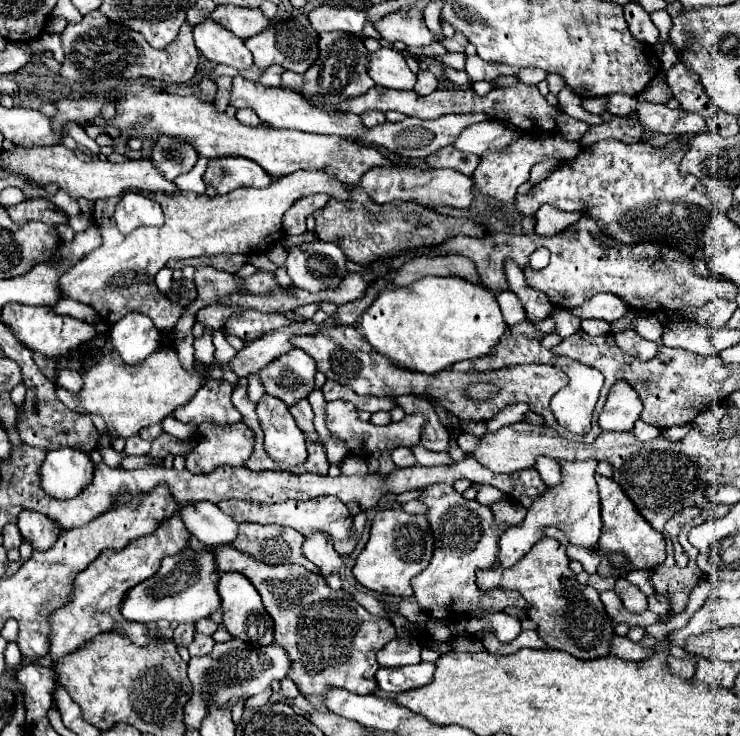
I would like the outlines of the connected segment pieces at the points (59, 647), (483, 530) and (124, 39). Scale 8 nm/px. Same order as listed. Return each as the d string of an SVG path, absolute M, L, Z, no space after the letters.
M172 516L162 524L158 524L154 534L136 538L132 544L126 544L122 550L104 550L86 570L80 572L80 576L76 576L72 602L50 614L50 626L52 626L50 658L58 660L74 652L76 648L84 646L96 634L110 630L124 634L128 640L132 640L138 646L146 646L150 642L148 628L144 624L124 620L124 616L120 614L120 604L130 588L150 578L160 568L160 560L164 556L180 552L188 544L188 538L190 534L180 522L180 516Z
M448 484L428 486L420 500L428 504L426 516L436 538L432 562L426 570L412 578L414 598L420 610L436 620L456 620L464 614L472 614L474 610L496 612L504 610L506 606L528 610L528 600L524 600L522 596L516 594L516 600L502 600L504 590L492 588L492 592L480 592L476 584L476 568L492 566L498 554L498 534L502 534L502 530L496 528L492 510L476 500L466 500Z
M90 12L78 24L68 24L62 32L62 48L64 48L64 62L60 66L60 76L70 84L84 84L84 82L100 82L106 78L152 78L166 84L180 84L194 78L198 68L198 50L192 40L192 26L188 22L182 24L178 40L174 40L164 50L156 50L146 44L144 36L124 28L108 20L102 12Z

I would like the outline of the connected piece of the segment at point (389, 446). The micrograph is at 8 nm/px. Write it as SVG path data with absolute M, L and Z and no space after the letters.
M334 400L334 402L326 402L326 426L334 438L344 440L352 456L360 456L360 448L368 454L374 454L374 452L390 452L398 446L406 446L406 448L416 446L420 442L422 414L406 414L400 422L392 422L390 426L374 426L372 422L360 422L352 402Z

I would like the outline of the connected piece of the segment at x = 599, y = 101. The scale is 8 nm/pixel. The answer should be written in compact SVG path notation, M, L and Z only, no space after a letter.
M582 98L582 108L590 114L604 114L608 98Z

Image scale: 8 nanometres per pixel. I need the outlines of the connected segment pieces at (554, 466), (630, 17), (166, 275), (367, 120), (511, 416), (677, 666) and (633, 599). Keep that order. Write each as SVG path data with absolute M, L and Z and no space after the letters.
M540 458L540 460L536 460L534 468L538 470L538 474L542 476L542 480L544 480L548 486L560 484L560 480L562 480L562 474L560 474L560 464L558 464L556 460Z
M632 2L632 4L624 6L624 18L626 18L628 28L630 28L630 32L636 40L640 40L644 44L650 44L650 46L660 40L658 28L652 24L648 12L638 2Z
M165 266L155 276L155 284L161 292L166 293L172 290L172 275L173 270Z
M366 112L366 114L362 114L362 122L364 122L364 126L368 126L368 128L374 128L374 126L378 126L378 124L384 124L386 122L386 116L382 114L382 112Z
M516 403L507 406L501 410L494 419L486 422L487 432L495 432L511 423L521 422L524 414L528 411L529 407L524 403Z
M668 656L668 668L674 676L680 676L682 680L692 680L694 672L696 672L696 656L684 658L684 660L676 660L674 656Z
M620 576L616 580L614 590L620 596L620 600L624 602L626 610L630 610L630 612L644 612L646 610L646 596L634 584L630 584L624 576Z

